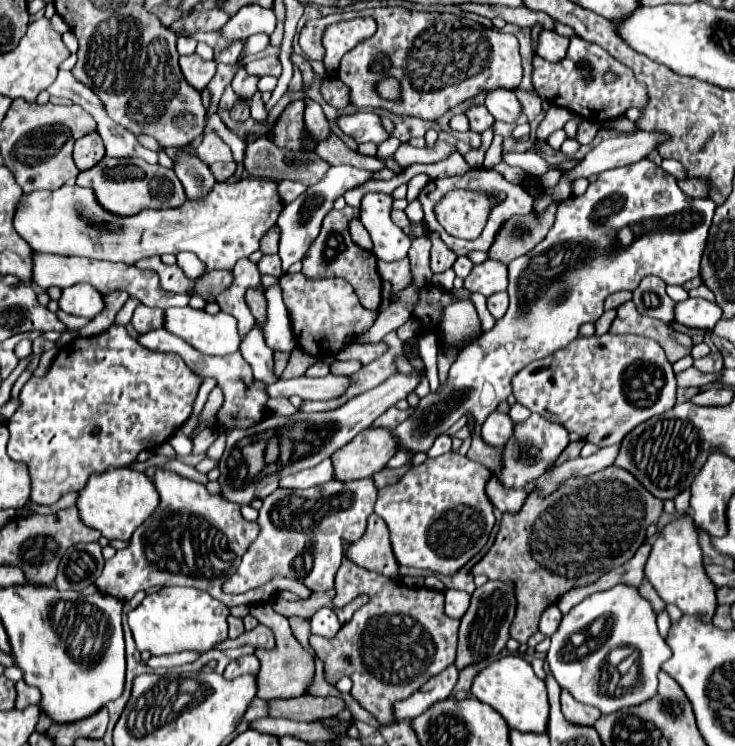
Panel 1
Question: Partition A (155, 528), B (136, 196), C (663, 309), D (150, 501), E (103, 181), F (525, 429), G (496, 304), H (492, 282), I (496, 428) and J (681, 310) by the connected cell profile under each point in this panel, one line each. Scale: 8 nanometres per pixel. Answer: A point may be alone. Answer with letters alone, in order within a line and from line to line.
A
B E
C
D
F
G
H
I
J

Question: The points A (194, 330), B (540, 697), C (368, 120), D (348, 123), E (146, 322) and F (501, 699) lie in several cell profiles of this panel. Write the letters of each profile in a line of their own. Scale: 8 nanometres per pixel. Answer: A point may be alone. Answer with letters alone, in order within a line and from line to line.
A
B F
C D
E

